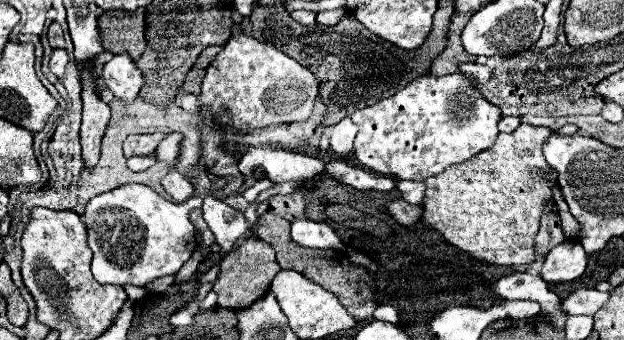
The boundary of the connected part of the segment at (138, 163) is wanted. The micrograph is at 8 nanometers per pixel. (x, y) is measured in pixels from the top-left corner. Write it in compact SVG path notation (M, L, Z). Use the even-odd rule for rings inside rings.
M132 156L128 158L128 168L134 172L140 172L140 170L146 170L148 162L154 162L154 160L156 160L154 156Z

